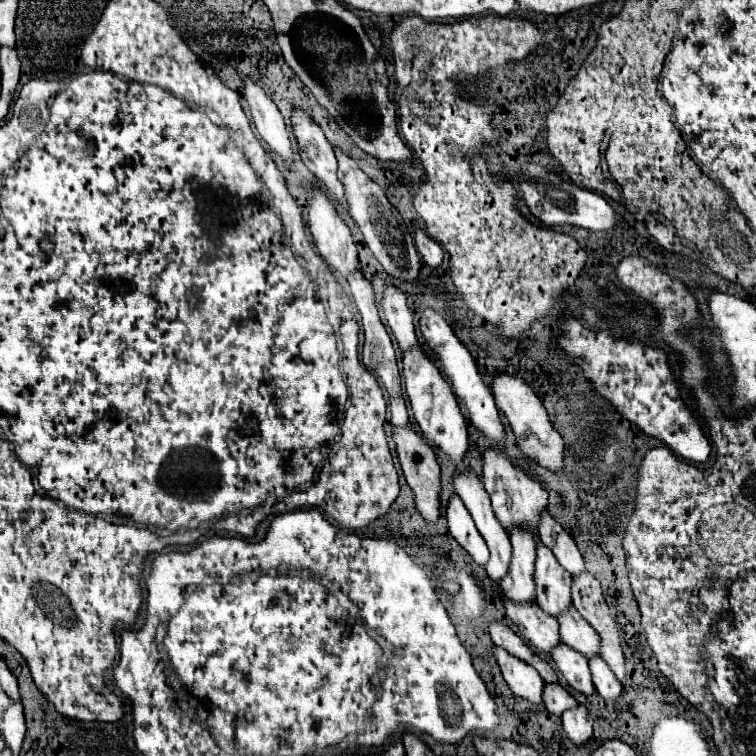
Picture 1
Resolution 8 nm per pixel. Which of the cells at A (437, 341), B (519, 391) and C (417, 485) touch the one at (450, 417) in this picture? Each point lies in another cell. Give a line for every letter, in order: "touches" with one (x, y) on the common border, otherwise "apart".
A: touches (452, 389)
B: apart
C: touches (426, 440)

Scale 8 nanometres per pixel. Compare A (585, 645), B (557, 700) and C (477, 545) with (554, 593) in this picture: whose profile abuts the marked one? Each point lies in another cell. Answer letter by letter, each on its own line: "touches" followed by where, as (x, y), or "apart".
A: touches (564, 611)
B: apart
C: apart

